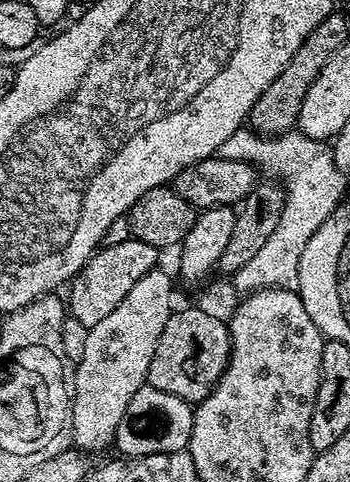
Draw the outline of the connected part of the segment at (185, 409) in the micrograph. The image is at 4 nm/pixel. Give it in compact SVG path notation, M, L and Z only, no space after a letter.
M145 384L134 393L119 422L114 444L119 449L117 452L125 458L140 458L185 450L193 429L193 410L193 406L180 397Z

